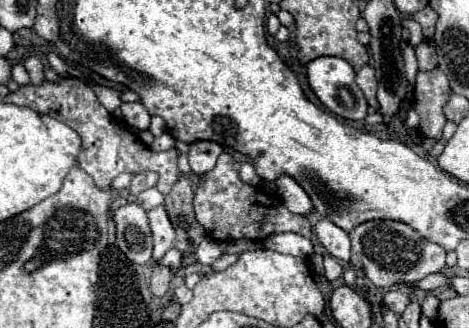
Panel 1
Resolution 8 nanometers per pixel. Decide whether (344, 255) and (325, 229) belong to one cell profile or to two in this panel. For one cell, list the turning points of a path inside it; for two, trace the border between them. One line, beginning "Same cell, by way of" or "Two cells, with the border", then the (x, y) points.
Same cell, by way of (344, 241)

